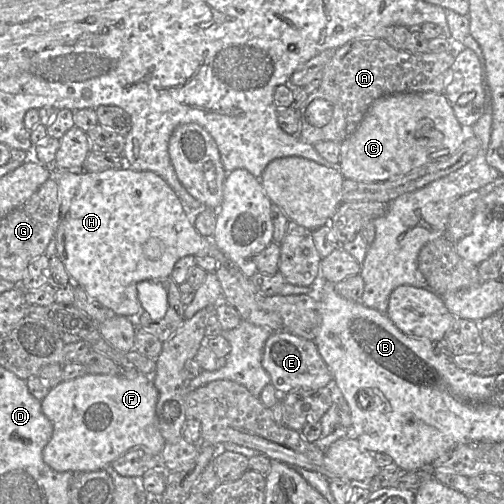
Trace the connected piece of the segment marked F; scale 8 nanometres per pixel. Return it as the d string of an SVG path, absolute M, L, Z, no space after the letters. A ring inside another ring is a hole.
M139 373L134 379L120 375L90 374L62 381L51 388L41 401L41 409L53 424L51 439L42 452L43 461L57 472L91 472L103 470L107 465L130 450L141 449L161 454L166 444L156 417L159 393L150 376Z

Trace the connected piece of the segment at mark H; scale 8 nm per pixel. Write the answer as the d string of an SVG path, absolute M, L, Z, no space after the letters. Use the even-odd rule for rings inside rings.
M128 166L81 173L51 168L60 197L60 219L55 234L57 256L71 280L116 315L140 316L144 310L138 300L137 283L144 280L164 281L171 276L175 263L184 256L212 253L215 244L198 233L181 199L158 174L134 170ZM150 238L160 240L162 255L156 260L150 260L144 255L144 245Z

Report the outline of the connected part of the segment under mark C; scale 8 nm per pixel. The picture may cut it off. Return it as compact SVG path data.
M444 93L384 95L367 110L357 129L340 143L338 169L344 179L374 183L400 178L415 168L456 152L465 137Z

